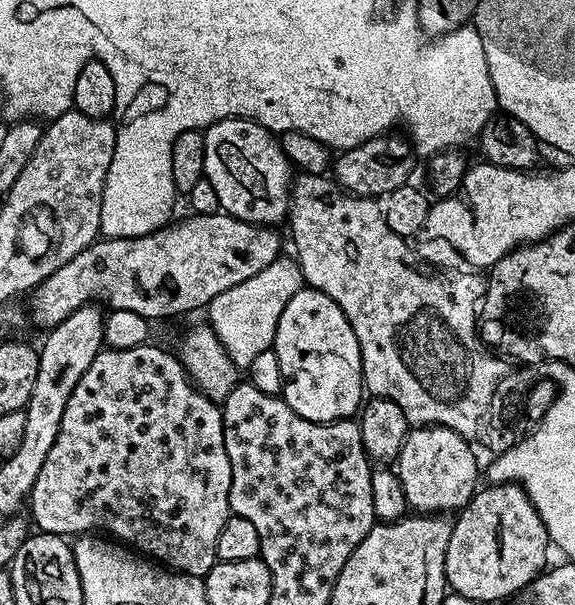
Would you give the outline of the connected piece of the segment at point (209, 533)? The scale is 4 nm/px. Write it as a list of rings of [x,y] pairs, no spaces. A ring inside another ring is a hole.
[[[154,342],[138,344],[127,350],[107,348],[99,352],[93,366],[85,370],[81,382],[77,382],[77,390],[73,390],[69,398],[69,406],[65,406],[65,414],[61,418],[61,430],[57,430],[57,442],[53,442],[53,450],[49,450],[49,458],[45,458],[45,466],[41,466],[41,474],[37,474],[37,482],[33,482],[33,490],[29,497],[29,508],[31,504],[29,516],[38,531],[64,538],[75,538],[80,534],[106,534],[168,569],[203,578],[217,563],[215,554],[217,537],[221,535],[221,526],[225,526],[227,517],[232,515],[229,502],[230,485],[231,467],[229,454],[225,450],[223,409],[216,401],[209,399],[203,391],[195,387],[195,383],[183,369],[178,355],[174,351],[166,352],[165,349],[158,348]]]

